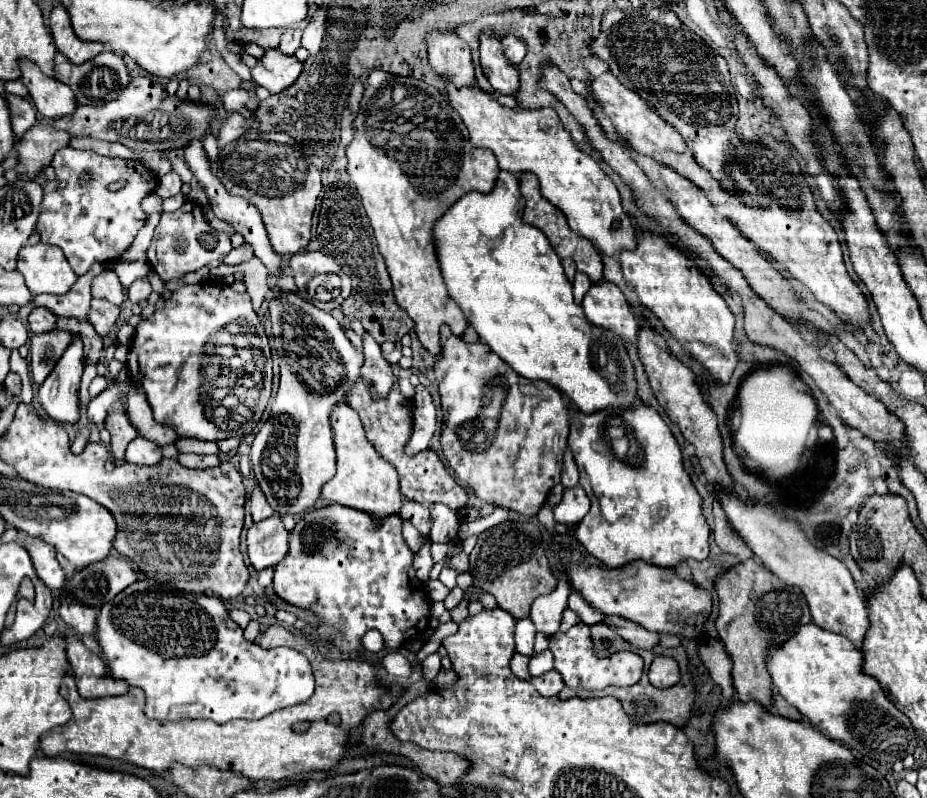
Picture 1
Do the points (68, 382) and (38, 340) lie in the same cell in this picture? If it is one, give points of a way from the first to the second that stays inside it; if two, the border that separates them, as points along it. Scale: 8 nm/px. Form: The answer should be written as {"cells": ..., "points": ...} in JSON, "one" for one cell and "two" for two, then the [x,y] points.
{"cells":"two","points":[[39,384],[43,383],[49,376],[52,368],[55,367],[59,359],[64,355],[67,347],[73,342],[74,336]]}

